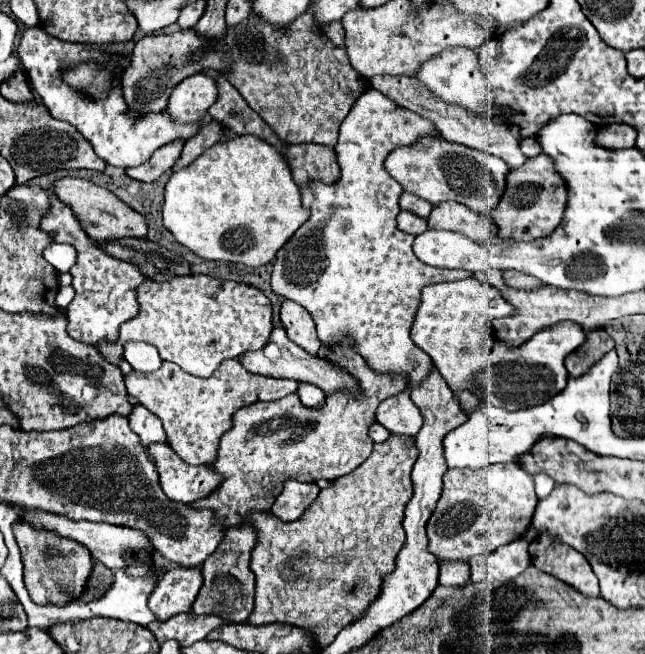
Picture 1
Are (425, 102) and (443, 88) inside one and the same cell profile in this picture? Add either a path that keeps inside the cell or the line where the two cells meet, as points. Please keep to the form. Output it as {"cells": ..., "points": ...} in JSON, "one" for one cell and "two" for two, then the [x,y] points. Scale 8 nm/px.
{"cells":"two","points":[[415,76],[438,98],[449,103],[459,104],[466,110],[473,112],[473,115],[486,114]]}

